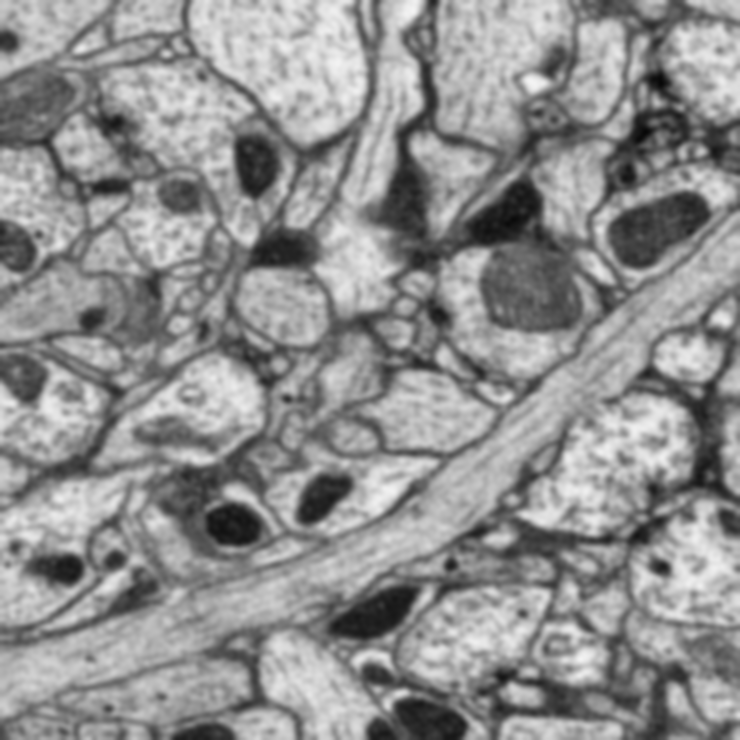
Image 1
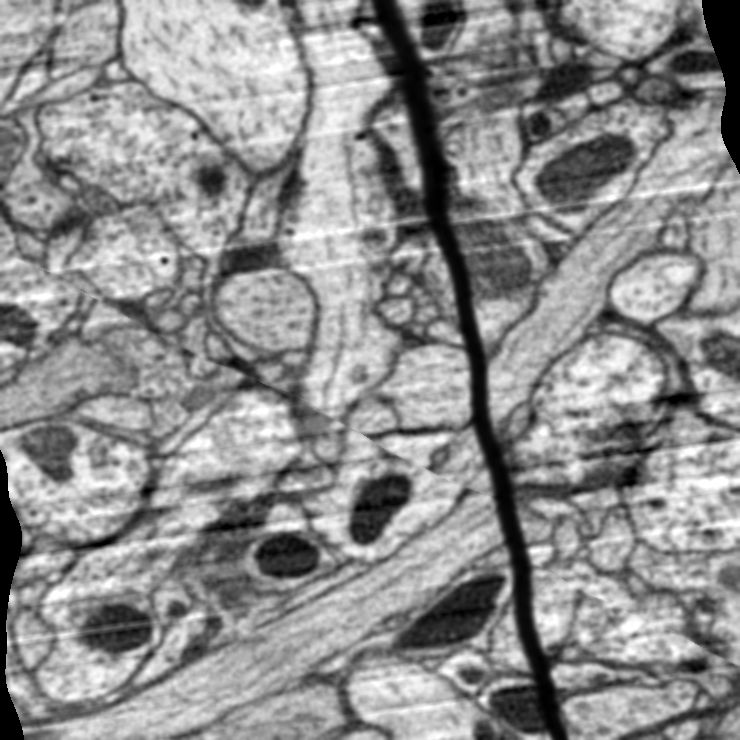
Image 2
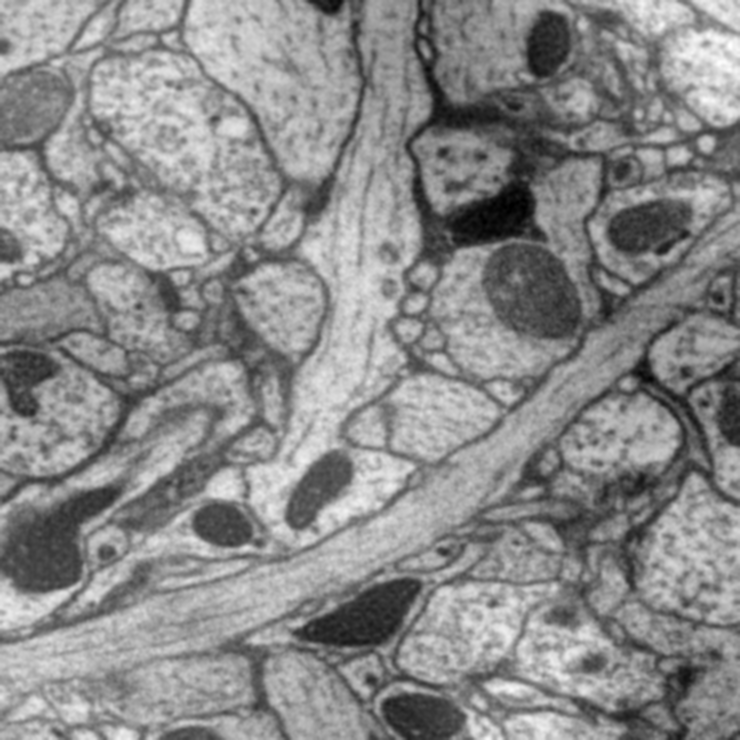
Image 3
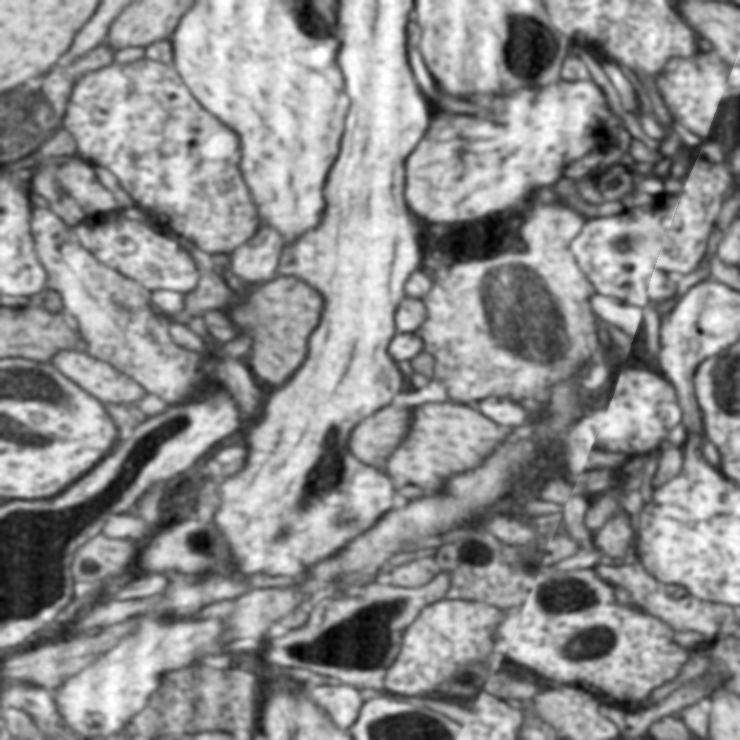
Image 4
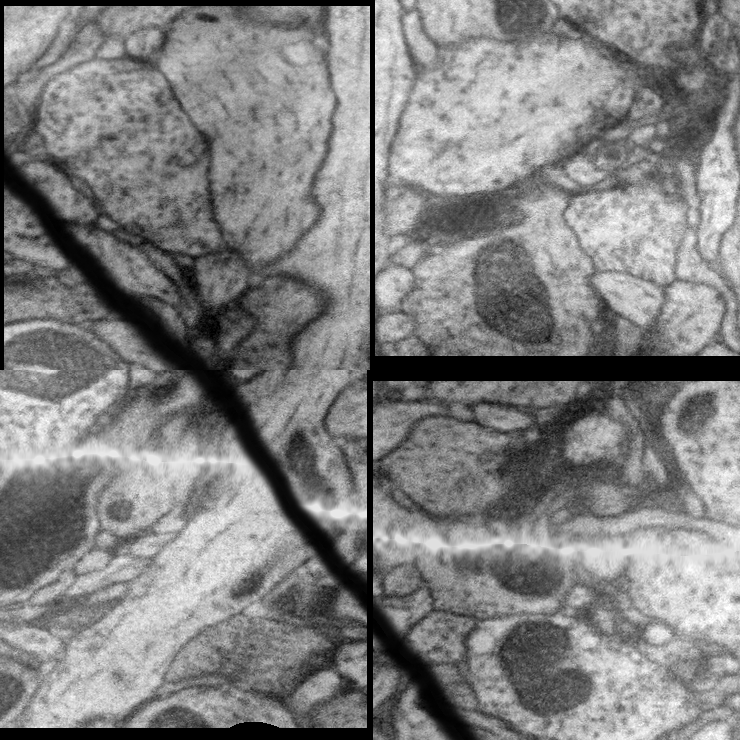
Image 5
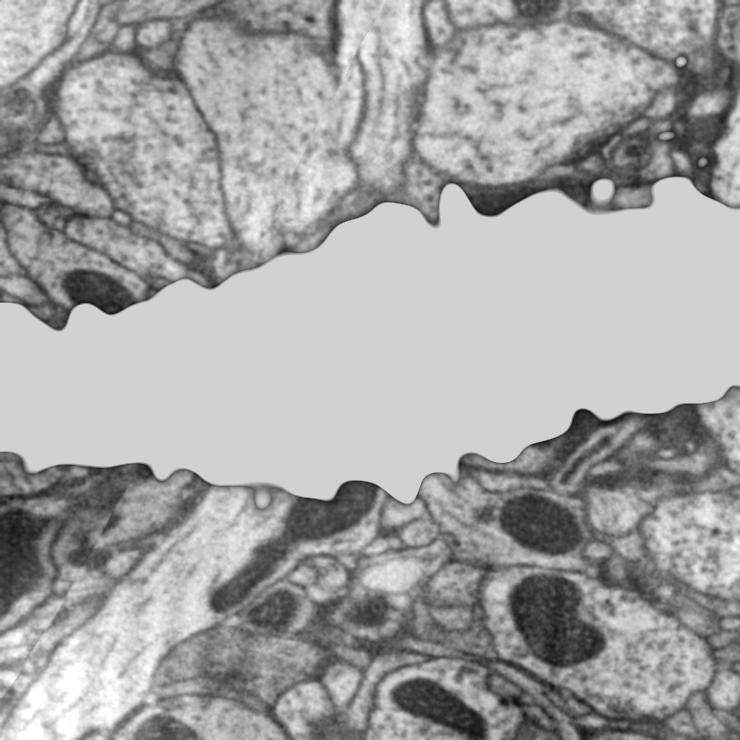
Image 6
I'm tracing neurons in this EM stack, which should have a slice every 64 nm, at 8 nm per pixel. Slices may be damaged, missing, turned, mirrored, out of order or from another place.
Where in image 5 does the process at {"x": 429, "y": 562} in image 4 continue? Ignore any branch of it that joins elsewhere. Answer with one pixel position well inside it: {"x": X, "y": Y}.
{"x": 405, "y": 581}

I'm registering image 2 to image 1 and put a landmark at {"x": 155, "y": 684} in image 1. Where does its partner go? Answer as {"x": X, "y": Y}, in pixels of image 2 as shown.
{"x": 244, "y": 726}

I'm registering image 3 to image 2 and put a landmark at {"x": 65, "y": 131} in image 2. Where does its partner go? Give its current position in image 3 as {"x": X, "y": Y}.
{"x": 118, "y": 92}

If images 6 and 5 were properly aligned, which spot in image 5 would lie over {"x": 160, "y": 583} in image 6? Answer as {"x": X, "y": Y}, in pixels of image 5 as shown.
{"x": 175, "y": 570}

